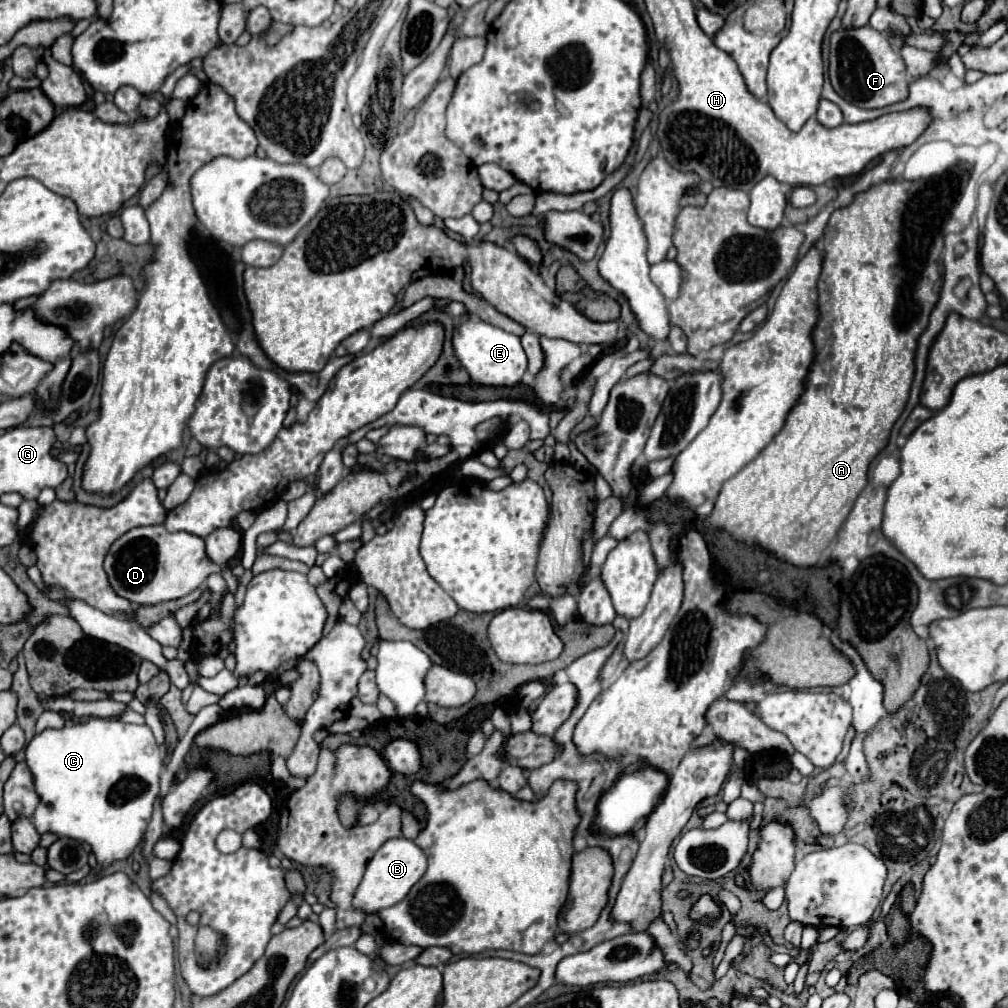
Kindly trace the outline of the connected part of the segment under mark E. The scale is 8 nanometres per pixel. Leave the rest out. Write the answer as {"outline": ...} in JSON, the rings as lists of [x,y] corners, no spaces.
{"outline":[[[467,319],[453,327],[453,355],[461,363],[461,367],[469,373],[473,383],[479,385],[505,385],[513,387],[521,381],[525,369],[527,369],[527,357],[521,349],[521,341],[517,335],[507,333],[491,323],[485,323],[481,319]]]}

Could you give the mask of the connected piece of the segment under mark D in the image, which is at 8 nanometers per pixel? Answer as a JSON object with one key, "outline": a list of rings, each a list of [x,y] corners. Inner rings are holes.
{"outline":[[[163,525],[135,527],[121,535],[105,557],[105,573],[111,589],[141,607],[173,601],[189,595],[193,589],[205,583],[211,573],[219,573],[221,567],[213,565],[205,557],[205,541],[191,533],[169,533]],[[157,555],[157,563],[155,563]]]}

